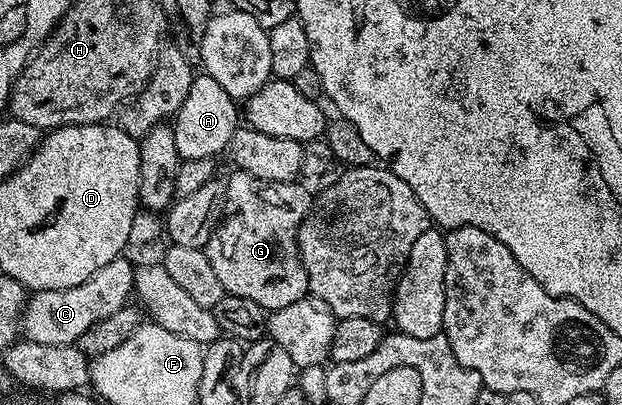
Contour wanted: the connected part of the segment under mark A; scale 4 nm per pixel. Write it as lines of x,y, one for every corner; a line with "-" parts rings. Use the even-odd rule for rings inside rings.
198,75
195,76
192,87
188,87
188,95
178,108
178,112
174,114
172,124
176,135
176,151
180,151
183,161
217,158
218,153
225,154
229,150
232,135
240,128
240,105
235,98
228,95
228,91
224,91
224,87
220,87
220,83
216,83
216,79

